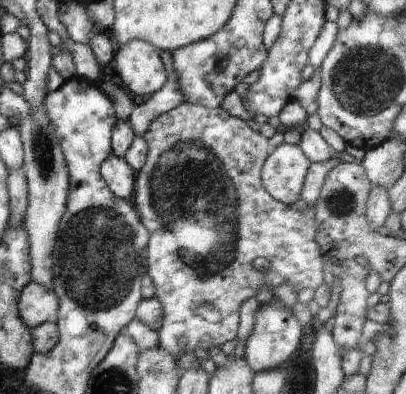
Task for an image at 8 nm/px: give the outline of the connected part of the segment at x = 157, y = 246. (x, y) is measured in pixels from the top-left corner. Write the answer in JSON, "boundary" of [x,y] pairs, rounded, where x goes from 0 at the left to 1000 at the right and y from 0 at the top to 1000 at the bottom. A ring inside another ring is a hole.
{"boundary":[[[448,256],[441,269],[379,299],[352,350],[365,376],[360,409],[335,444],[323,510],[367,586],[362,695],[401,782],[401,817],[389,838],[392,883],[441,911],[451,893],[480,893],[485,883],[512,891],[574,863],[586,853],[594,772],[623,756],[648,726],[675,734],[692,721],[722,721],[732,744],[791,726],[796,660],[776,604],[776,513],[810,437],[842,414],[845,386],[825,386],[810,411],[766,414],[739,497],[761,523],[756,533],[729,536],[677,508],[645,475],[643,429],[667,386],[663,355],[544,272],[515,279]],[[638,650],[658,655],[667,670],[653,690],[631,685],[618,670]]]}

